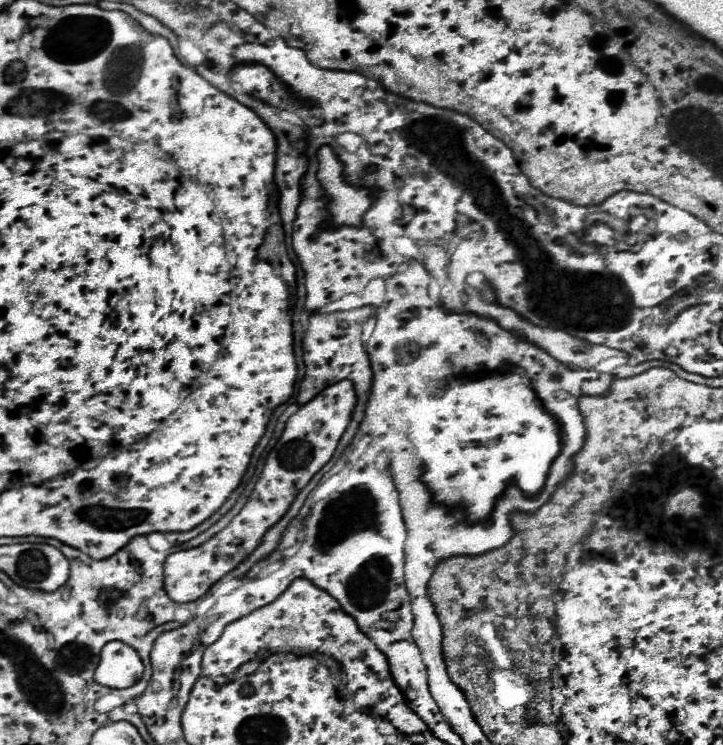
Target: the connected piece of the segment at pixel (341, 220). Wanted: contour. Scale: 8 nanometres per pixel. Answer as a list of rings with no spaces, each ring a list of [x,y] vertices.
[[[322,147],[318,151],[320,159],[320,171],[318,179],[326,191],[326,195],[332,199],[328,209],[332,213],[332,225],[360,225],[362,215],[370,207],[372,199],[366,189],[356,189],[348,185],[342,177],[342,163],[336,159],[334,151],[330,147]]]

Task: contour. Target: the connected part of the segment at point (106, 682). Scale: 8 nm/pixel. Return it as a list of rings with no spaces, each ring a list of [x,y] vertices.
[[[110,641],[100,653],[100,663],[94,671],[94,681],[104,687],[126,689],[132,687],[142,677],[142,673],[144,665],[138,653],[122,641]]]

